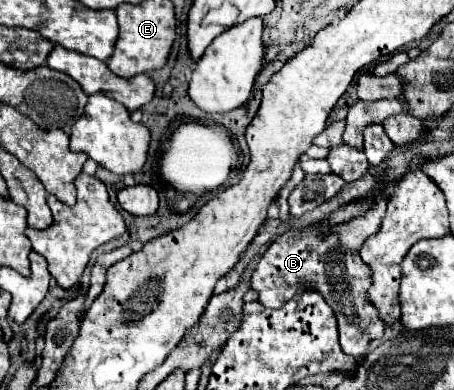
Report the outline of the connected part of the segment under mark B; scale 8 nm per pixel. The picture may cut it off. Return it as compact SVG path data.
M377 180L371 194L377 200L375 208L371 208L361 218L353 218L351 222L335 226L329 236L321 236L317 224L307 226L303 230L281 234L263 254L251 276L251 288L259 294L257 300L267 308L279 308L291 296L303 290L321 292L325 302L335 310L339 322L341 350L355 358L365 356L369 344L373 340L379 340L385 332L385 326L377 316L375 306L367 302L367 290L371 286L371 270L363 266L363 260L359 258L359 246L363 246L365 238L375 234L375 230L379 230L381 226L387 202L387 184L383 180Z

